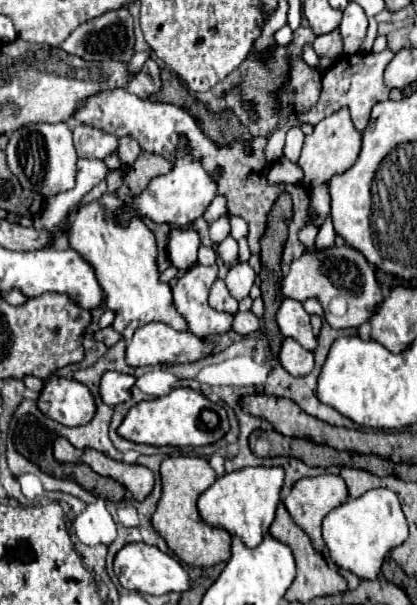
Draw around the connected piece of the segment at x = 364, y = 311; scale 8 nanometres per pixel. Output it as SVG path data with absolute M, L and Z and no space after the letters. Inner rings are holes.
M331 246L331 248L309 248L301 254L301 258L291 262L291 270L283 282L285 298L295 298L305 302L307 298L317 298L325 310L325 320L331 328L357 328L359 324L367 322L377 304L383 300L381 288L375 280L375 268L365 260L361 252L345 246ZM333 300L343 300L343 312L329 308Z

